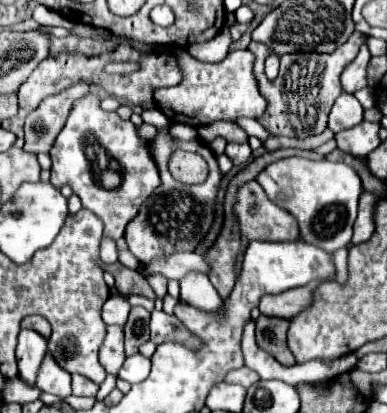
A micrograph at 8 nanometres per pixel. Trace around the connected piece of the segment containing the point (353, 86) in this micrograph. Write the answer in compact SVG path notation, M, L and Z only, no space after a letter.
M367 44L361 46L357 58L343 70L343 76L341 76L341 82L343 82L343 90L353 94L361 88L367 86L367 66L369 66L369 60L371 60L371 54L369 54L369 48Z

